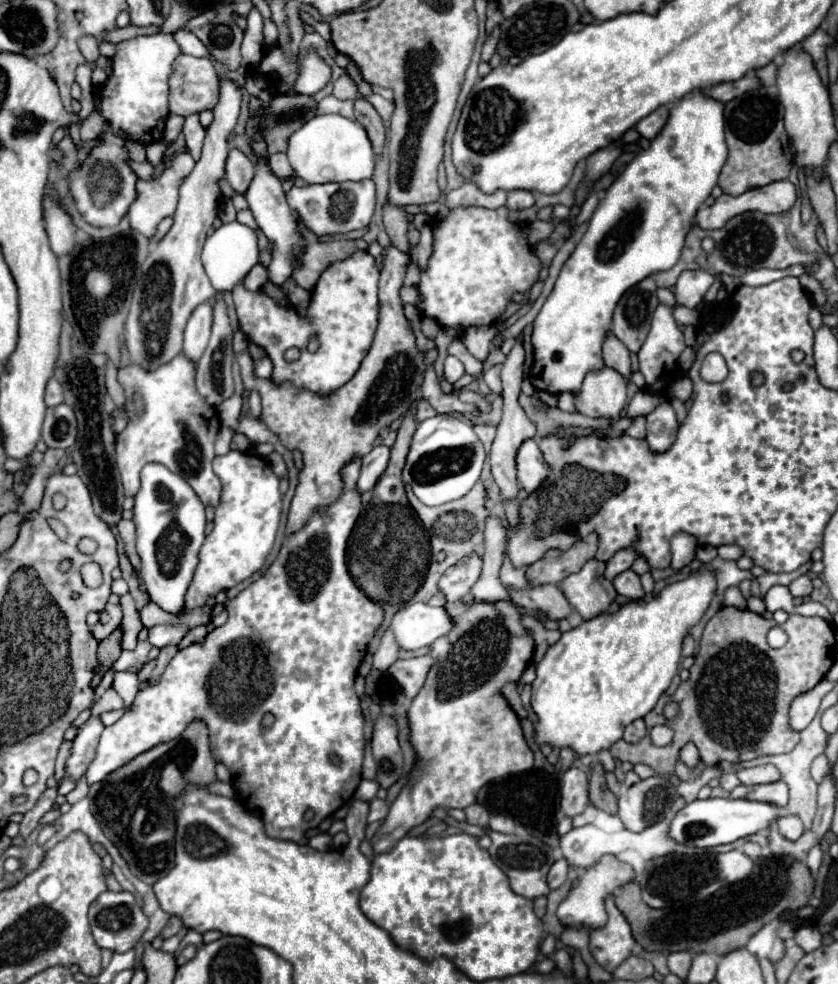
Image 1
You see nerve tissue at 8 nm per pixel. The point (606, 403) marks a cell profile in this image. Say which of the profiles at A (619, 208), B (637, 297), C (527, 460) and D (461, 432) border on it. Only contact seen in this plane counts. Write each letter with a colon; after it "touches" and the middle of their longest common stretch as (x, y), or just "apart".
A: touches (585, 377)
B: apart
C: apart
D: apart

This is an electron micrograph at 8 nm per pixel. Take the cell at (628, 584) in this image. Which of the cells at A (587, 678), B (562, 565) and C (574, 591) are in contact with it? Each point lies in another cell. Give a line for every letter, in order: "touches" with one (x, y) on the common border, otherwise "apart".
A: touches (638, 599)
B: apart
C: touches (614, 588)

